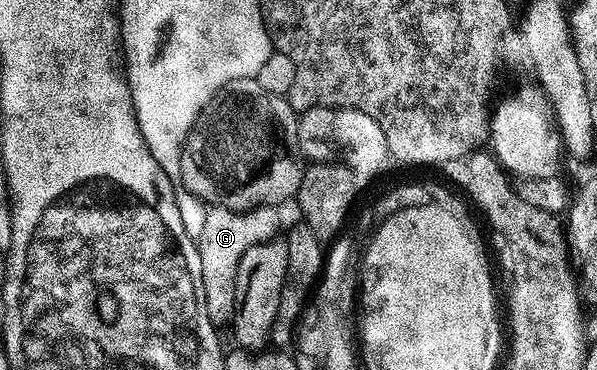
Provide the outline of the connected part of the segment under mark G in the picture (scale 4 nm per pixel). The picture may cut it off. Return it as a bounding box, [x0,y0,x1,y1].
[195,205,282,318]

